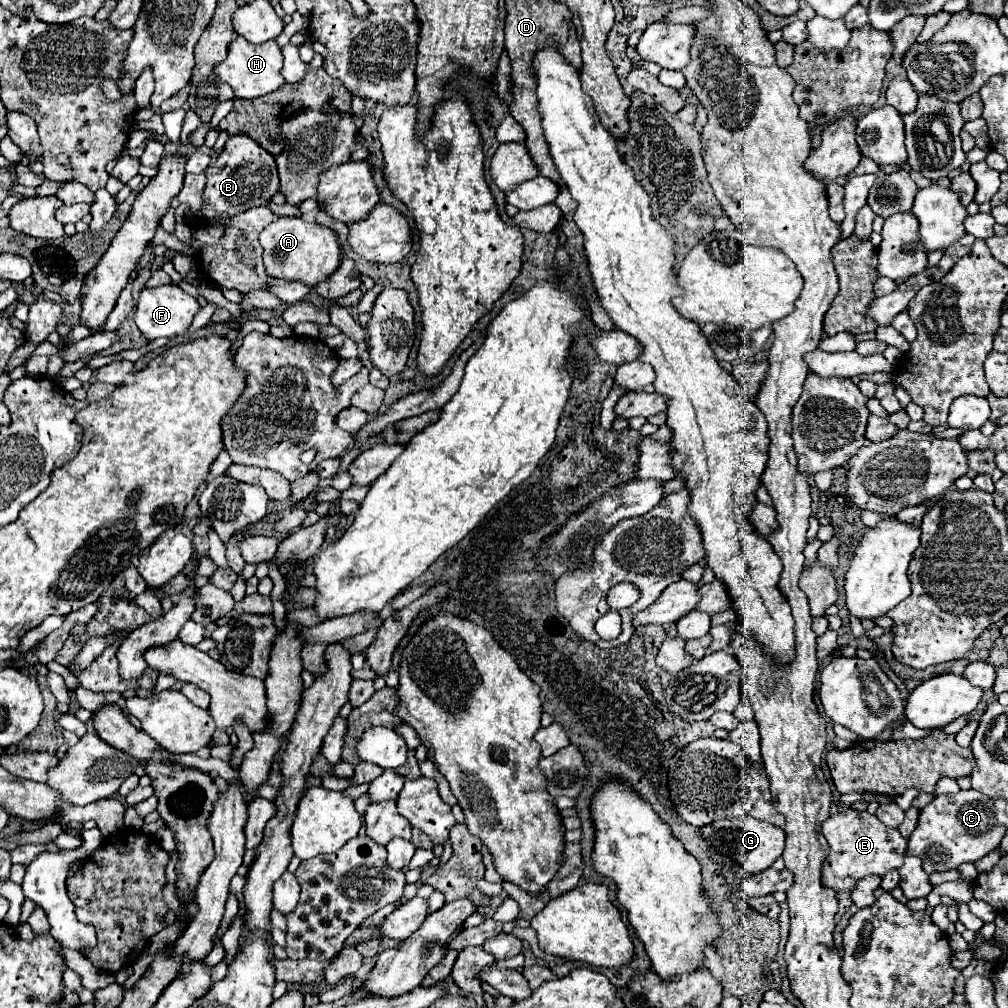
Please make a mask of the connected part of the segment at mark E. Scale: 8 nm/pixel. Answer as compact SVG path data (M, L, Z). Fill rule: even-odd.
M844 810L832 814L824 820L820 828L822 836L828 840L830 852L822 864L822 884L836 892L850 892L854 884L866 876L884 876L896 870L906 856L906 840L896 828L884 826L874 814Z

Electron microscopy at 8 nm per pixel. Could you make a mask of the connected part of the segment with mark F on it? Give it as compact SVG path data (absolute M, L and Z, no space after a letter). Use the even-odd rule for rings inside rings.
M168 284L168 286L158 286L158 288L144 288L140 292L134 320L142 336L150 342L156 338L170 338L170 336L184 334L188 326L192 324L192 318L198 310L200 310L200 304L196 302L194 296L186 294L182 288L174 284Z

